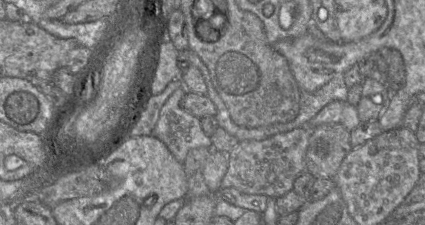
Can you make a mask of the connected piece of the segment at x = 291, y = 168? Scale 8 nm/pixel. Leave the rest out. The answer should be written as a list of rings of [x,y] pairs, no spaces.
[[[296,128],[264,140],[242,141],[228,154],[228,169],[221,189],[236,188],[252,195],[280,198],[293,190],[295,180],[306,171],[306,152],[313,129]]]

